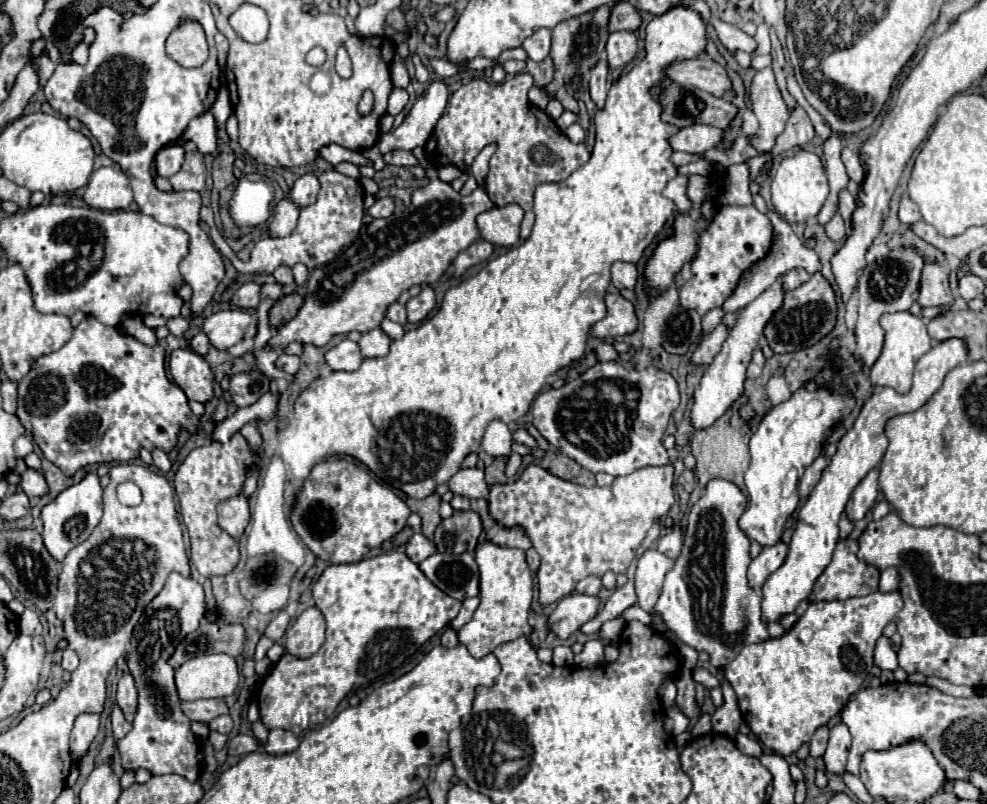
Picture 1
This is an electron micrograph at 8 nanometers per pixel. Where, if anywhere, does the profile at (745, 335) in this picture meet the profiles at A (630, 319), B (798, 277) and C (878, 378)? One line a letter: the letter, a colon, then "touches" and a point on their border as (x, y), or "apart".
A: apart
B: touches (781, 284)
C: apart

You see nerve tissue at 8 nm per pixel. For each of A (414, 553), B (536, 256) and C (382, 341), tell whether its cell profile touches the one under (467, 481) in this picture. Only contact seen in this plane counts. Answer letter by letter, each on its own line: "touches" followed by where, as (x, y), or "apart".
A: apart
B: touches (453, 475)
C: apart

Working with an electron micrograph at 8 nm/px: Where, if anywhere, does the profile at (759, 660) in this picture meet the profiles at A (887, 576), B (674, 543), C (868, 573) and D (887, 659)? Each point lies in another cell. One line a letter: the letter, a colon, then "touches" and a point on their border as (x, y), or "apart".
A: touches (887, 591)
B: apart
C: touches (844, 599)
D: touches (874, 648)

